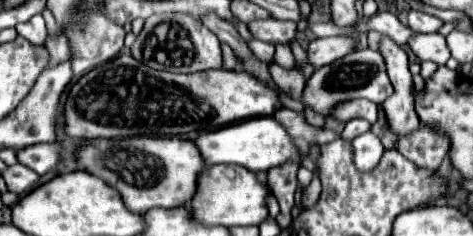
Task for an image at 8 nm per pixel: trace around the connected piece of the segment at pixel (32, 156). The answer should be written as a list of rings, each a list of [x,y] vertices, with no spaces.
[[[34,144],[34,146],[18,150],[16,154],[18,154],[20,164],[32,168],[34,172],[38,172],[42,176],[58,164],[62,146],[60,144]]]

